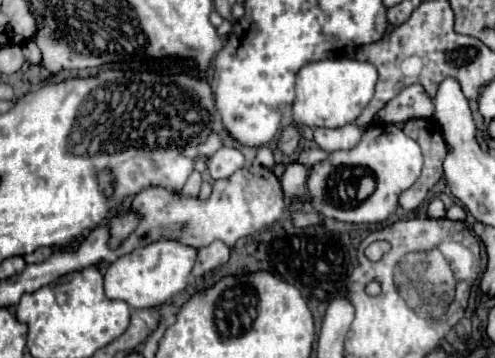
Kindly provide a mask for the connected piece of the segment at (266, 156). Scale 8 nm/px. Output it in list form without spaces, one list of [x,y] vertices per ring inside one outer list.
[[[264,145],[264,147],[258,147],[258,151],[256,151],[256,157],[254,157],[254,163],[258,163],[258,165],[264,165],[264,167],[268,167],[268,169],[274,169],[274,165],[276,165],[274,149],[270,149],[268,145]]]

